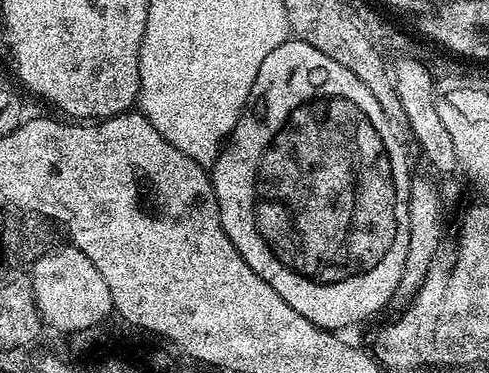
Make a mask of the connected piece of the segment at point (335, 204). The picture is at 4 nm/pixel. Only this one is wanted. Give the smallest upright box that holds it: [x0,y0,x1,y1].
[211,40,411,332]

